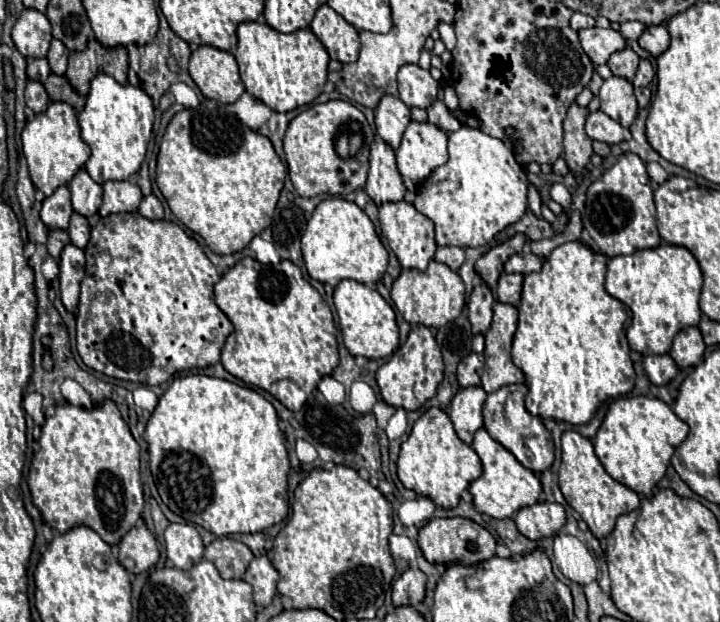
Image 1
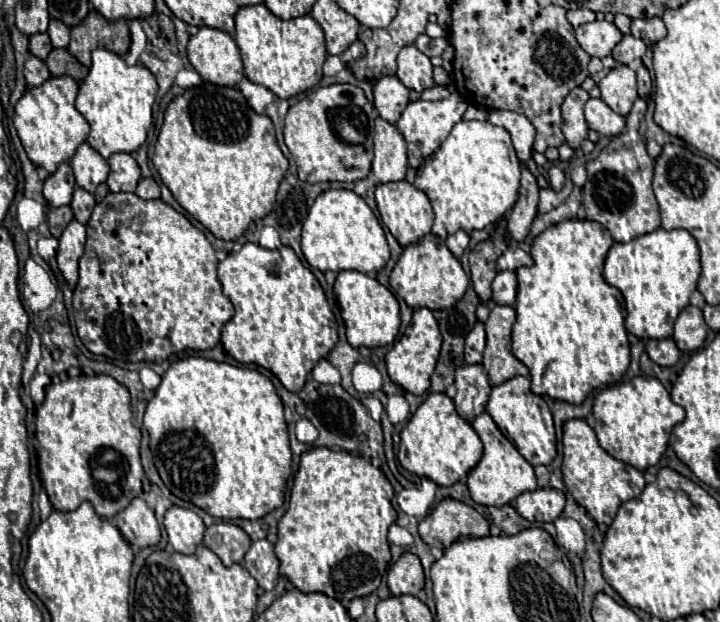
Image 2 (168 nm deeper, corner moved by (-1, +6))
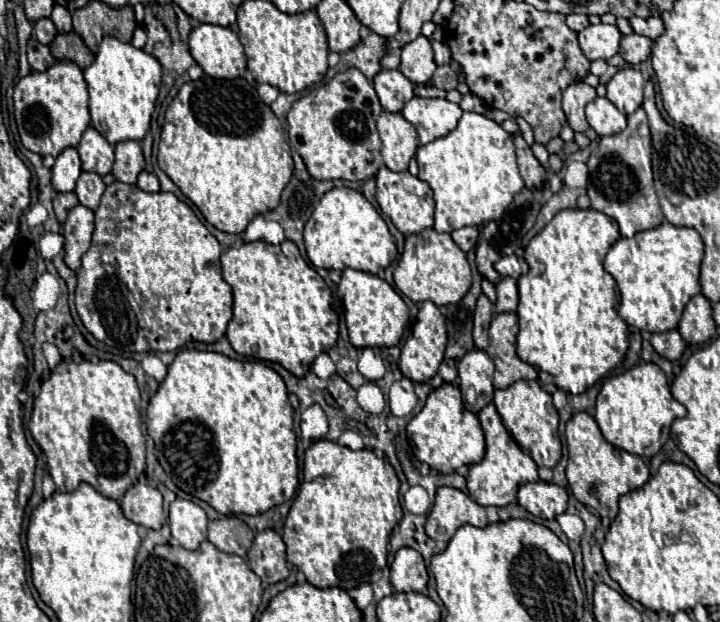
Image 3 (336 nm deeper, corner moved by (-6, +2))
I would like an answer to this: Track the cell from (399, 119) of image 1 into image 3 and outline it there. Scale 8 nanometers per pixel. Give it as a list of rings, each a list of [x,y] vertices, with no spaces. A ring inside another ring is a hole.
[[[379,71],[373,79],[383,111],[399,113],[409,99],[413,99],[413,83],[401,71]]]

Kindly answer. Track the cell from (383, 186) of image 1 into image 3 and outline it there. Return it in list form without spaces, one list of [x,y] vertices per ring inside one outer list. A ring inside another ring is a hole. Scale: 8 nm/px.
[[[381,113],[377,121],[379,137],[381,137],[381,155],[383,163],[391,171],[407,171],[409,161],[417,153],[415,127],[405,121],[401,113]]]

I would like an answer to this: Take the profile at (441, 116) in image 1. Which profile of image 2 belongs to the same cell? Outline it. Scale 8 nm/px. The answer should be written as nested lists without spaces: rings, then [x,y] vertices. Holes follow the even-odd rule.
[[[430,87],[430,89],[426,89],[424,93],[422,93],[422,99],[426,99],[426,101],[438,101],[438,99],[446,99],[450,95],[450,91],[446,89],[446,87]]]

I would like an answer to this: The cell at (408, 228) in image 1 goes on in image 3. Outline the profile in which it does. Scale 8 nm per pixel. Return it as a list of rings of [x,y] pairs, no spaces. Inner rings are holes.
[[[383,167],[377,175],[377,203],[381,211],[391,217],[393,225],[407,237],[417,235],[429,227],[433,227],[433,211],[435,201],[431,187],[425,181],[419,181],[409,171],[407,173],[391,173],[387,167]]]

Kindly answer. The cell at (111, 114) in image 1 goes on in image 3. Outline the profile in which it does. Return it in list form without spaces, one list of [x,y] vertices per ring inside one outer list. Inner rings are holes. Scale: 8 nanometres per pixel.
[[[103,37],[99,53],[91,67],[85,71],[89,89],[91,125],[111,143],[143,141],[151,127],[151,113],[161,85],[161,65],[155,57],[143,49],[135,49],[131,43],[121,43],[113,37]]]

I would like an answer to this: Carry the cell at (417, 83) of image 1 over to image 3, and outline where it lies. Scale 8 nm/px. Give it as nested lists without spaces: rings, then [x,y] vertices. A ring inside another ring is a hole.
[[[419,35],[415,41],[407,43],[401,49],[399,71],[415,85],[425,85],[435,73],[437,65],[433,61],[433,49],[429,39]]]

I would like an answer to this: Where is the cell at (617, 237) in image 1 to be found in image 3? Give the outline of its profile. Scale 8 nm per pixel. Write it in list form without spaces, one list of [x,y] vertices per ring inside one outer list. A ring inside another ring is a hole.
[[[639,107],[633,115],[627,115],[627,127],[621,133],[601,137],[599,153],[591,155],[587,161],[591,173],[587,187],[591,209],[601,211],[613,221],[617,221],[621,237],[633,237],[641,231],[655,229],[665,221],[653,187],[651,151],[653,145],[647,115],[643,107]]]

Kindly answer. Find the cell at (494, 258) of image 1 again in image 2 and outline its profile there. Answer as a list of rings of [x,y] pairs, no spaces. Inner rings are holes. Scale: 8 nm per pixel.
[[[520,165],[520,169],[522,169],[520,195],[518,201],[514,203],[514,209],[510,209],[508,213],[508,233],[516,241],[522,241],[530,231],[530,225],[538,213],[536,205],[538,205],[538,191],[540,191],[538,181],[530,173],[530,169],[526,165]]]

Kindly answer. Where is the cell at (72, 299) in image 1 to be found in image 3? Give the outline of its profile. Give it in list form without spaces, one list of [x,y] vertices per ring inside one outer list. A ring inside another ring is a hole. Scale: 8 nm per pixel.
[[[77,205],[69,211],[67,221],[63,223],[63,237],[65,237],[65,263],[69,269],[77,271],[81,267],[81,255],[91,245],[93,233],[93,211]]]

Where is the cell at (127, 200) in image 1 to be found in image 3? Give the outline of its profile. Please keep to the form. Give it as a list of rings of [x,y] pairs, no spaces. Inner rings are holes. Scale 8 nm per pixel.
[[[125,141],[125,143],[115,145],[113,177],[117,181],[135,185],[143,167],[145,167],[145,161],[143,161],[143,153],[141,153],[141,145],[137,141]]]

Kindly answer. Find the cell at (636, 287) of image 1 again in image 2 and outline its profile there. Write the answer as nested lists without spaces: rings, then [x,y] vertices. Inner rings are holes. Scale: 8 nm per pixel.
[[[658,227],[652,233],[634,237],[628,243],[614,243],[604,261],[604,279],[624,295],[624,325],[638,339],[672,337],[678,313],[690,303],[700,277],[700,253],[694,237],[686,229],[666,231]]]

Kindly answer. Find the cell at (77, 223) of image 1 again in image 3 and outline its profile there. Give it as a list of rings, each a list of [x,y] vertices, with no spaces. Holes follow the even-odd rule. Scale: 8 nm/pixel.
[[[81,173],[79,181],[77,181],[77,187],[75,187],[75,193],[77,193],[81,205],[85,205],[87,209],[95,211],[103,191],[105,191],[105,183],[101,181],[99,175],[95,175],[95,173]]]

